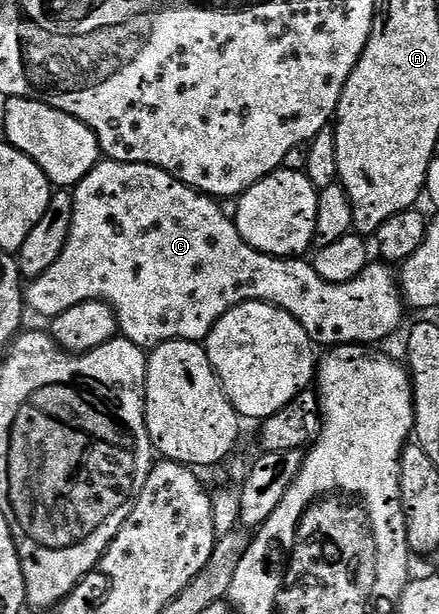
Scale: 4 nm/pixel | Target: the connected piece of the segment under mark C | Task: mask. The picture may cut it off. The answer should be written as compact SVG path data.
M102 160L83 176L78 185L73 187L72 193L74 195L74 207L72 208L72 228L70 229L68 240L64 244L56 264L52 264L52 268L48 268L41 276L33 279L24 290L24 301L27 307L31 311L35 310L36 313L43 314L46 320L52 320L60 312L64 312L81 302L91 300L106 302L114 310L114 314L118 318L118 329L121 337L143 348L153 348L165 342L174 342L178 338L185 342L202 342L209 336L210 329L214 327L215 322L242 302L267 302L273 306L279 306L279 308L291 314L301 324L304 332L308 332L311 342L322 348L374 344L370 342L378 342L381 338L388 337L402 322L404 299L400 293L399 283L396 281L395 271L393 274L390 271L393 269L389 265L377 264L378 266L374 266L374 264L370 264L352 280L347 282L326 282L315 272L313 265L301 257L273 258L270 254L252 249L240 236L234 220L224 220L215 199L208 194L202 194L198 190L193 190L192 187L184 185L183 182L176 180L168 172L164 172L155 166L136 164L135 162Z

